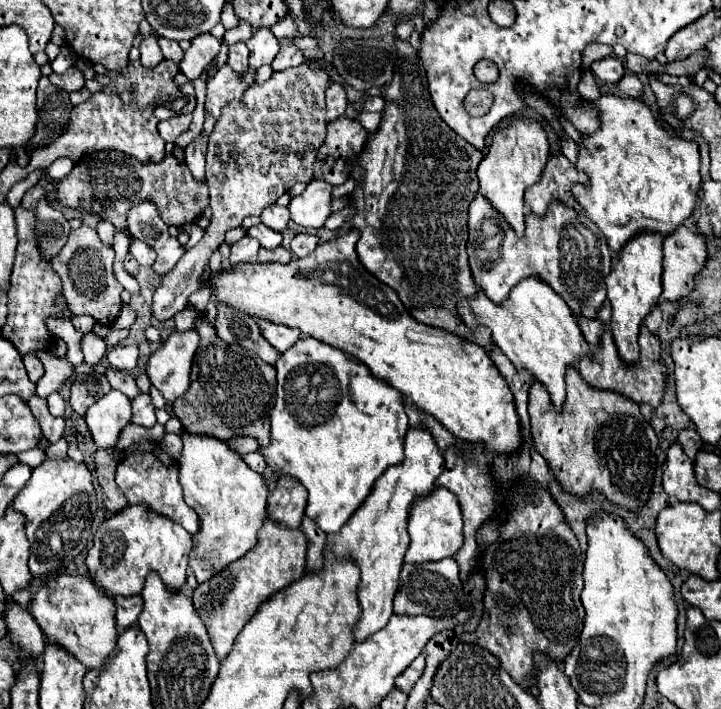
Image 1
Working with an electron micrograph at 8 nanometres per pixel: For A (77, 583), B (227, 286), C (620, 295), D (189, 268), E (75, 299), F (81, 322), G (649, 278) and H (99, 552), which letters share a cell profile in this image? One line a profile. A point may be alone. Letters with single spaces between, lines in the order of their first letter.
A
B
C G
D
E
F
H

